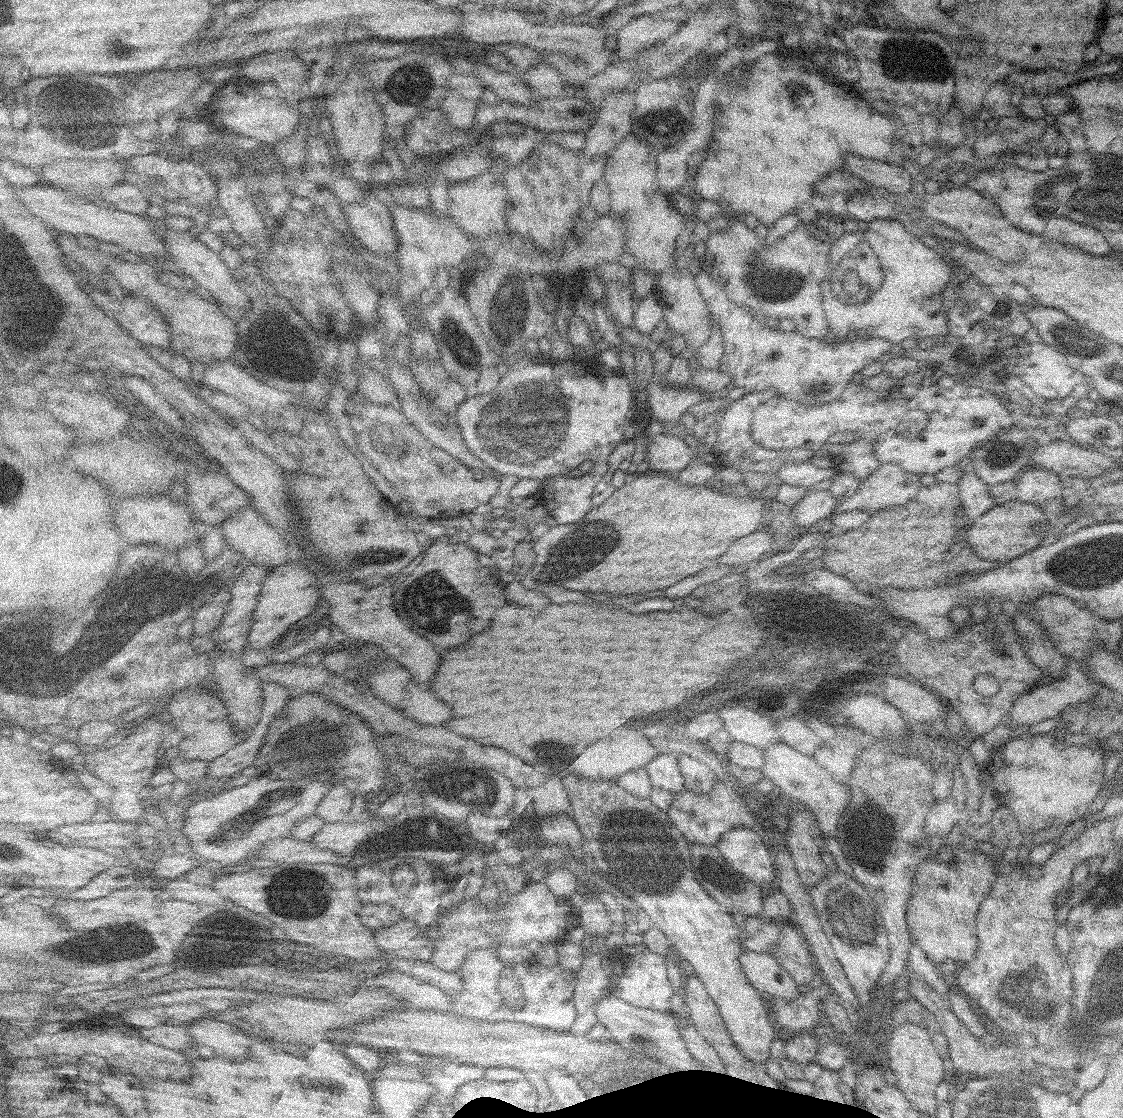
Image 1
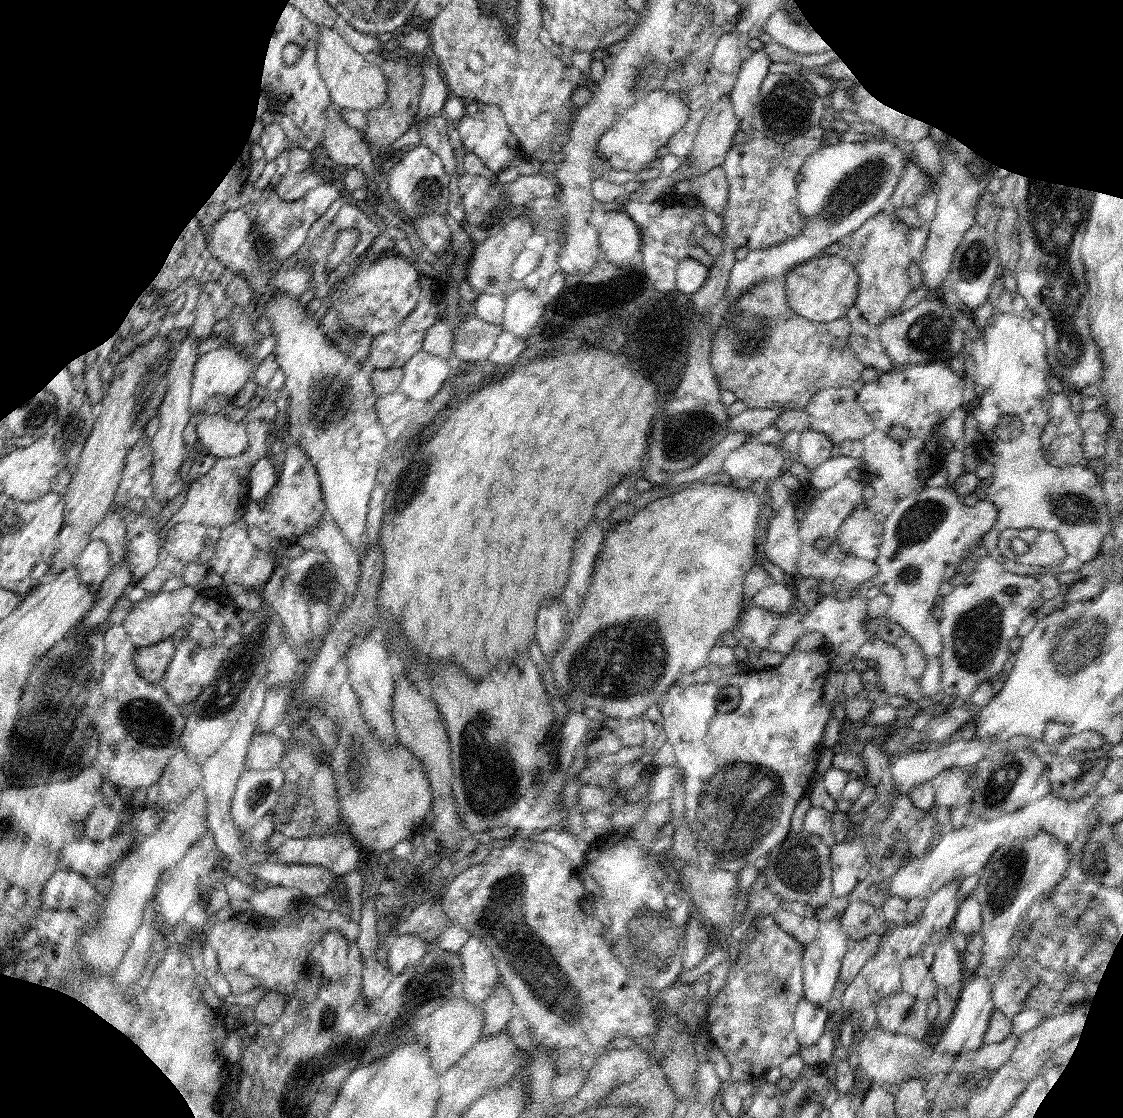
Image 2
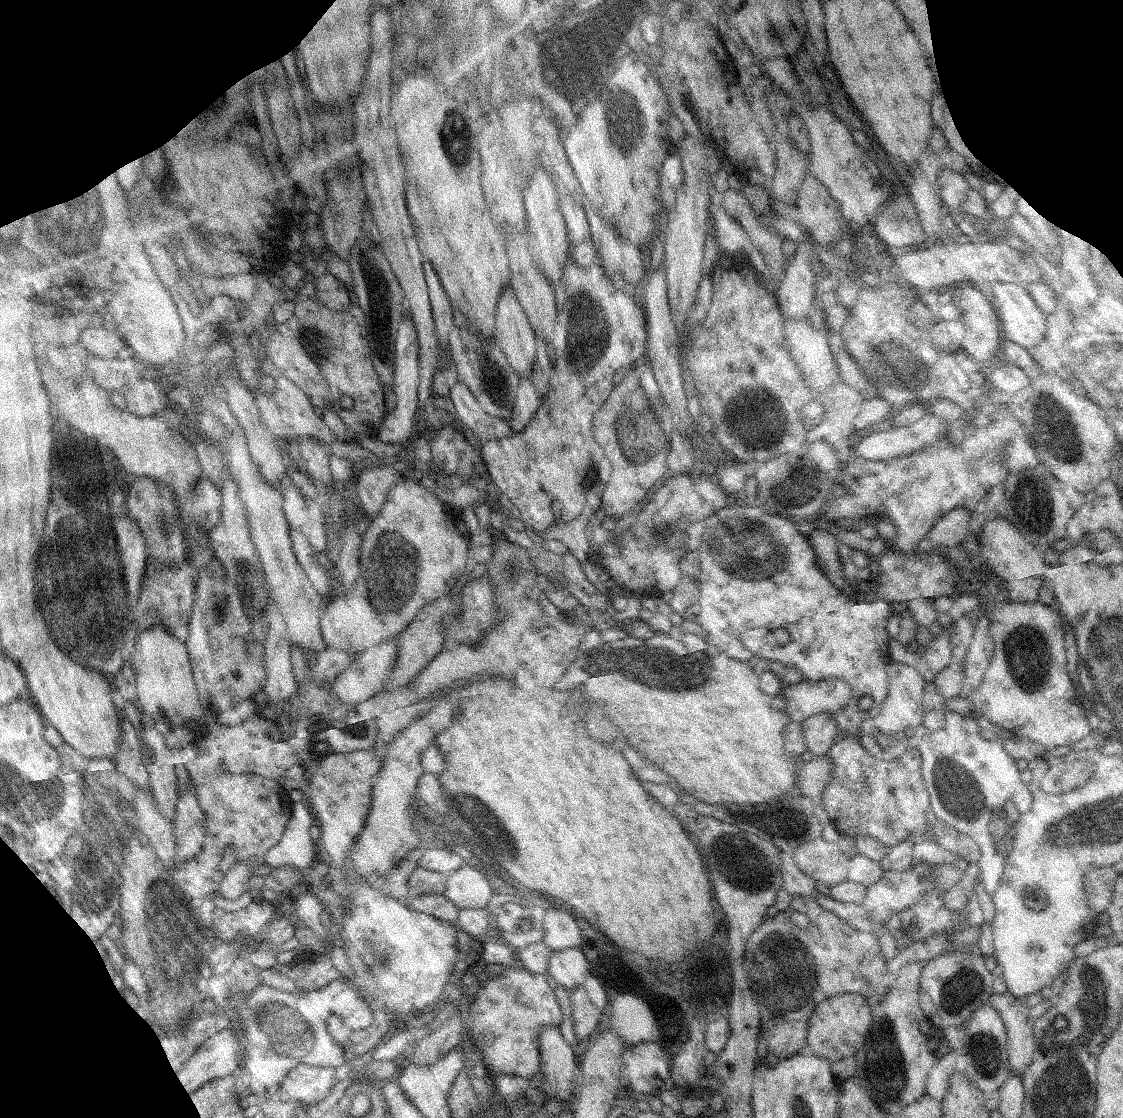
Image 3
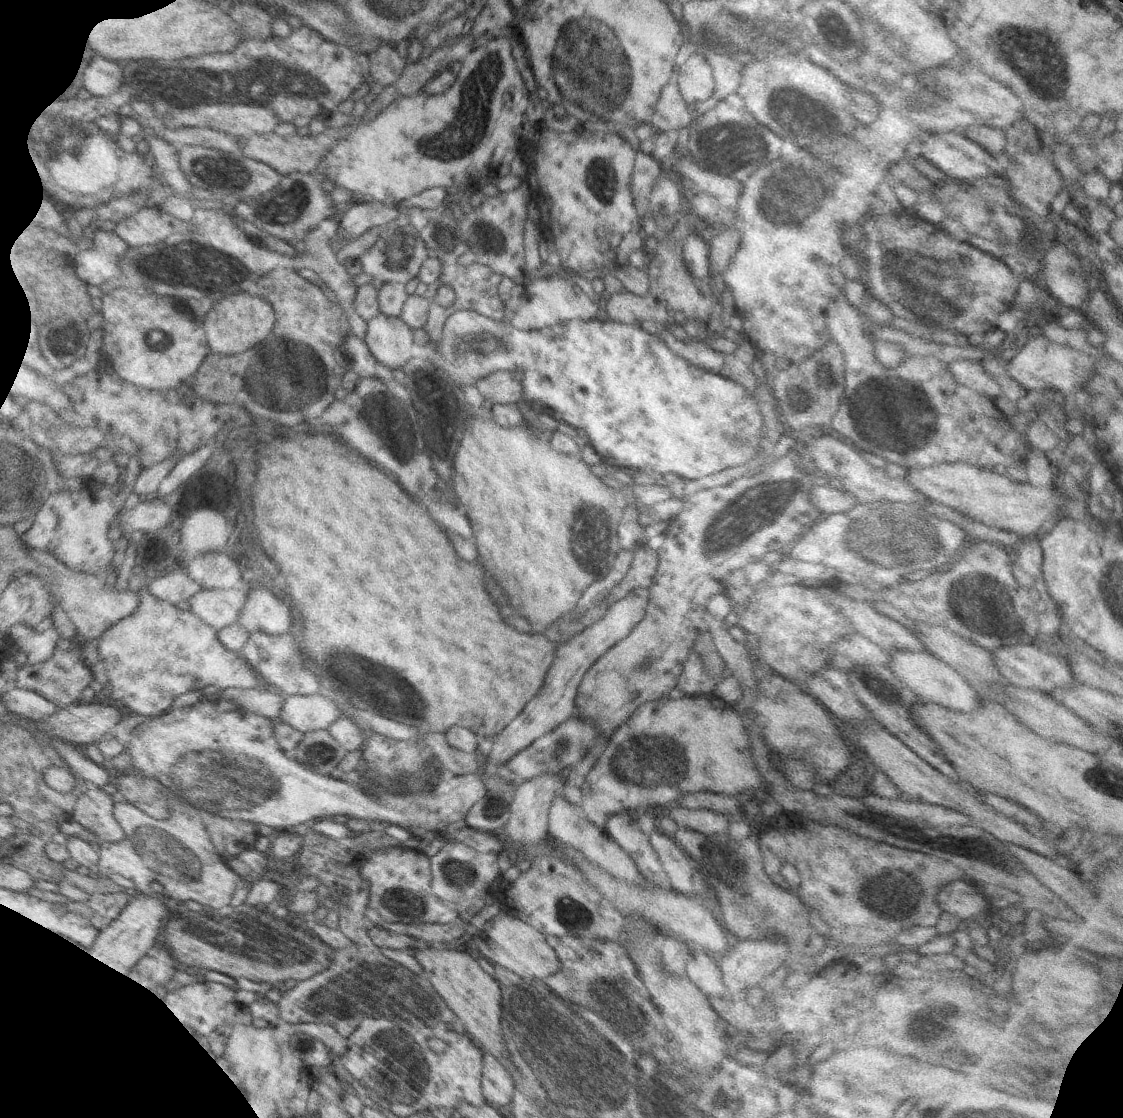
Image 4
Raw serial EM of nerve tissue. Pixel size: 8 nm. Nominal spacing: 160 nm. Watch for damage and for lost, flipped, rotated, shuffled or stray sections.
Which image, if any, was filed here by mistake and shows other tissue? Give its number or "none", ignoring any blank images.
none

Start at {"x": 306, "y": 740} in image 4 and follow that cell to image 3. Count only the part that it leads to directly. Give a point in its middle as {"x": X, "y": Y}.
{"x": 425, "y": 883}

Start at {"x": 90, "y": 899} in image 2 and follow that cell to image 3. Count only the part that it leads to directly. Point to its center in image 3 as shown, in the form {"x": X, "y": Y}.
{"x": 102, "y": 343}

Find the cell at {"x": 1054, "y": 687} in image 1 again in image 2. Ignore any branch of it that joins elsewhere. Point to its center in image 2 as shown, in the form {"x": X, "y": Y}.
{"x": 713, "y": 137}

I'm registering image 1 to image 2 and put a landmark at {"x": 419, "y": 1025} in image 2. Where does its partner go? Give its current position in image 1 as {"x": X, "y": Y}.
{"x": 171, "y": 569}

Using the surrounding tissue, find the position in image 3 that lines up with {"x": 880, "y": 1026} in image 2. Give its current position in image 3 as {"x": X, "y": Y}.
{"x": 897, "y": 304}

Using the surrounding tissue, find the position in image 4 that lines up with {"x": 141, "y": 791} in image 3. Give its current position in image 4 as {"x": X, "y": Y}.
{"x": 405, "y": 963}

